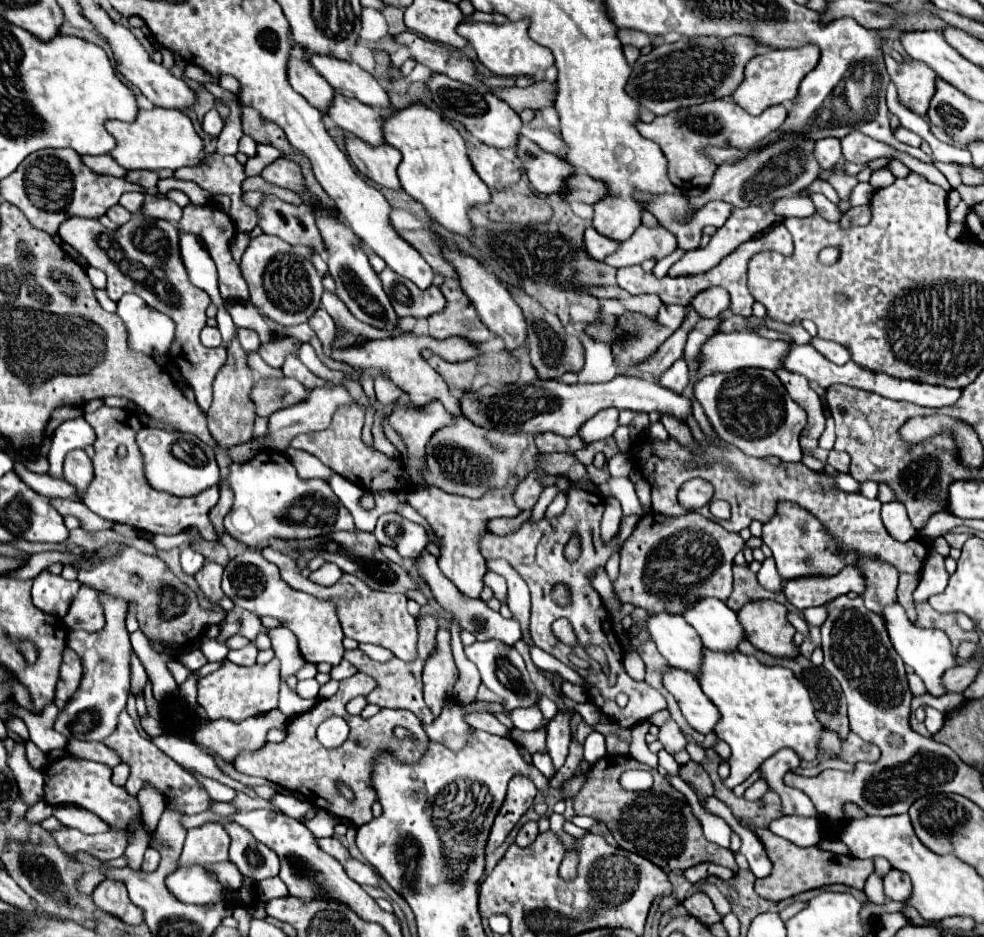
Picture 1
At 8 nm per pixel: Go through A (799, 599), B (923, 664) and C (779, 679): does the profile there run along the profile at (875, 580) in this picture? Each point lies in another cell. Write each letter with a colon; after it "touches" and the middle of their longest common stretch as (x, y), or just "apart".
A: touches (862, 578)
B: touches (885, 605)
C: apart

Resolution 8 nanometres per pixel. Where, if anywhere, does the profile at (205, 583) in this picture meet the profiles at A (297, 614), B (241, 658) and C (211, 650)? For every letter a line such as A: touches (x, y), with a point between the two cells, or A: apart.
A: touches (220, 582)
B: apart
C: apart

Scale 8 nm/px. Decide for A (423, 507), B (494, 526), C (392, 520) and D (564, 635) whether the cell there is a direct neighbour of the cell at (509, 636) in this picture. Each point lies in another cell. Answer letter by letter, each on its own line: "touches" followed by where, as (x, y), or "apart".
A: touches (453, 583)
B: apart
C: touches (419, 556)
D: apart

